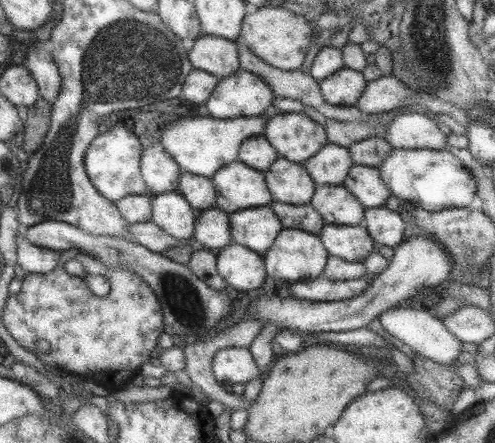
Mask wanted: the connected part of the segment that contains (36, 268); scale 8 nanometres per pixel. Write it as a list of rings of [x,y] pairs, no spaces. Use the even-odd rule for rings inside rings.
[[[24,229],[16,234],[17,264],[25,273],[46,274],[56,267],[59,252],[31,244],[23,237]]]

